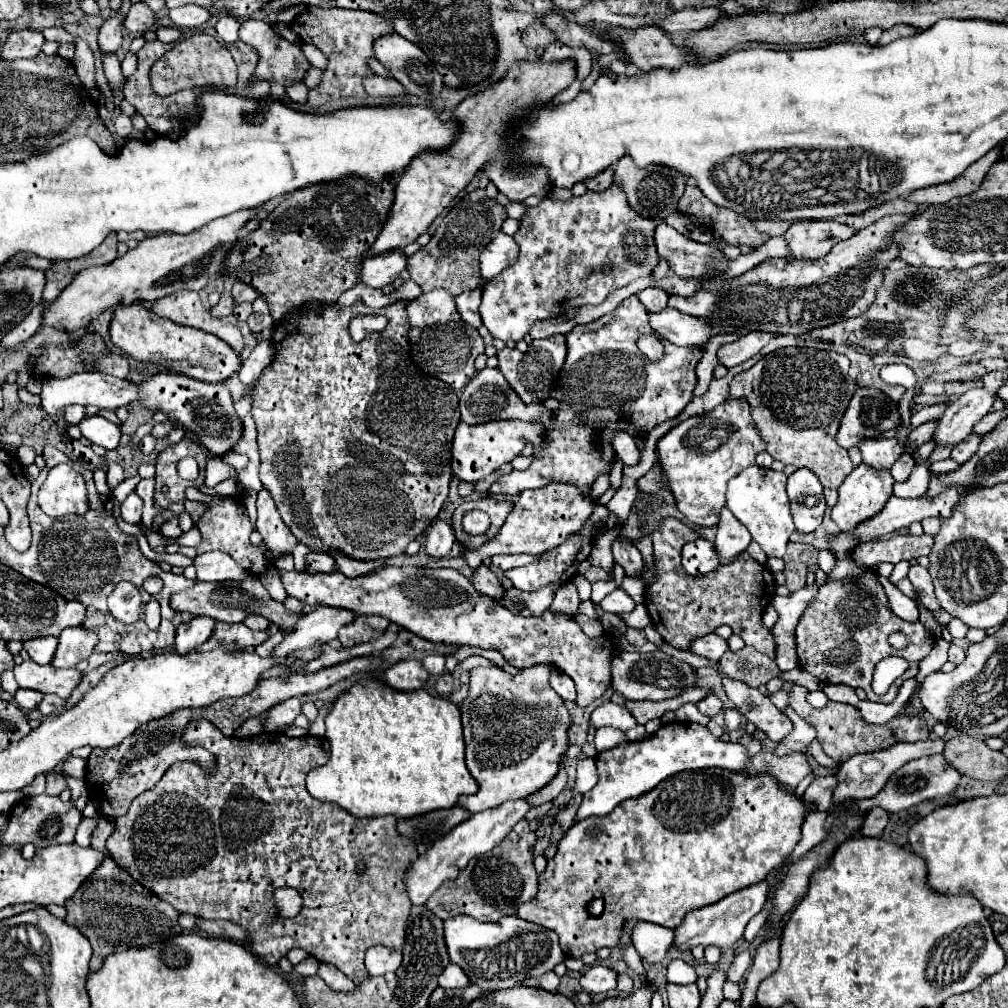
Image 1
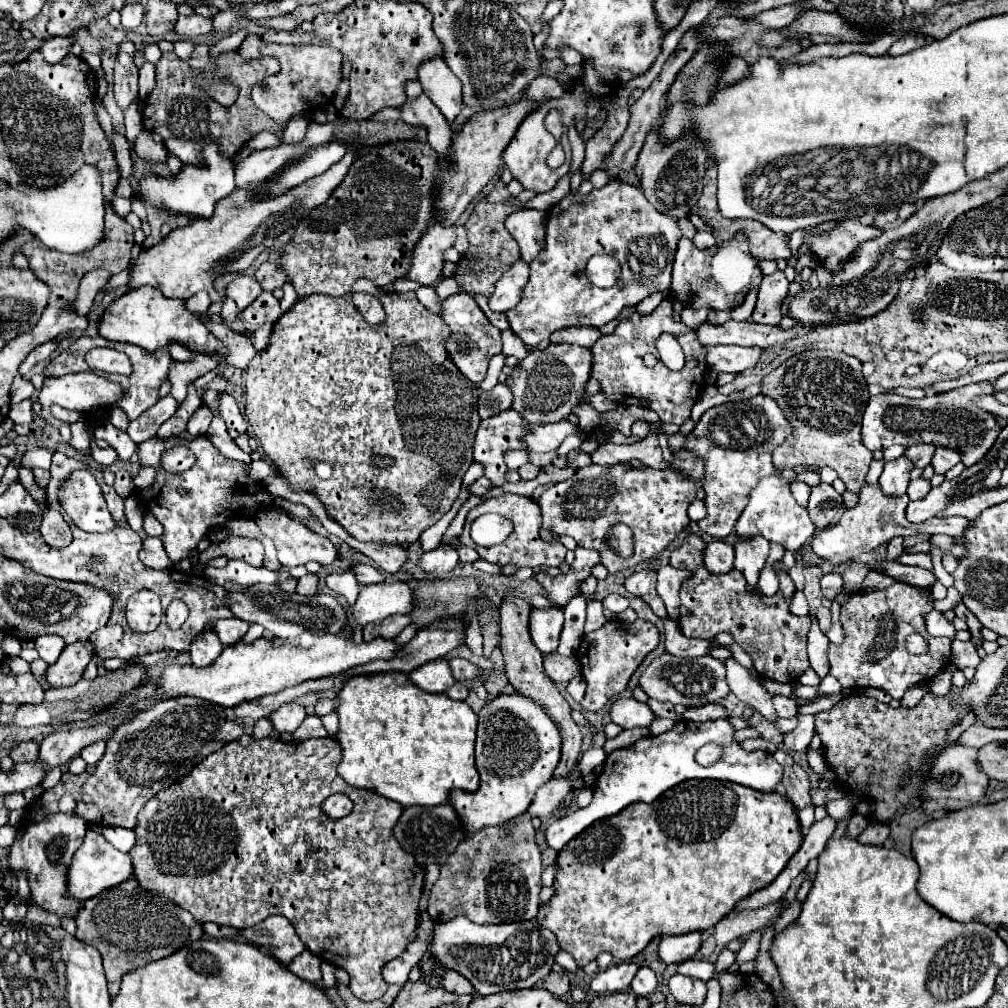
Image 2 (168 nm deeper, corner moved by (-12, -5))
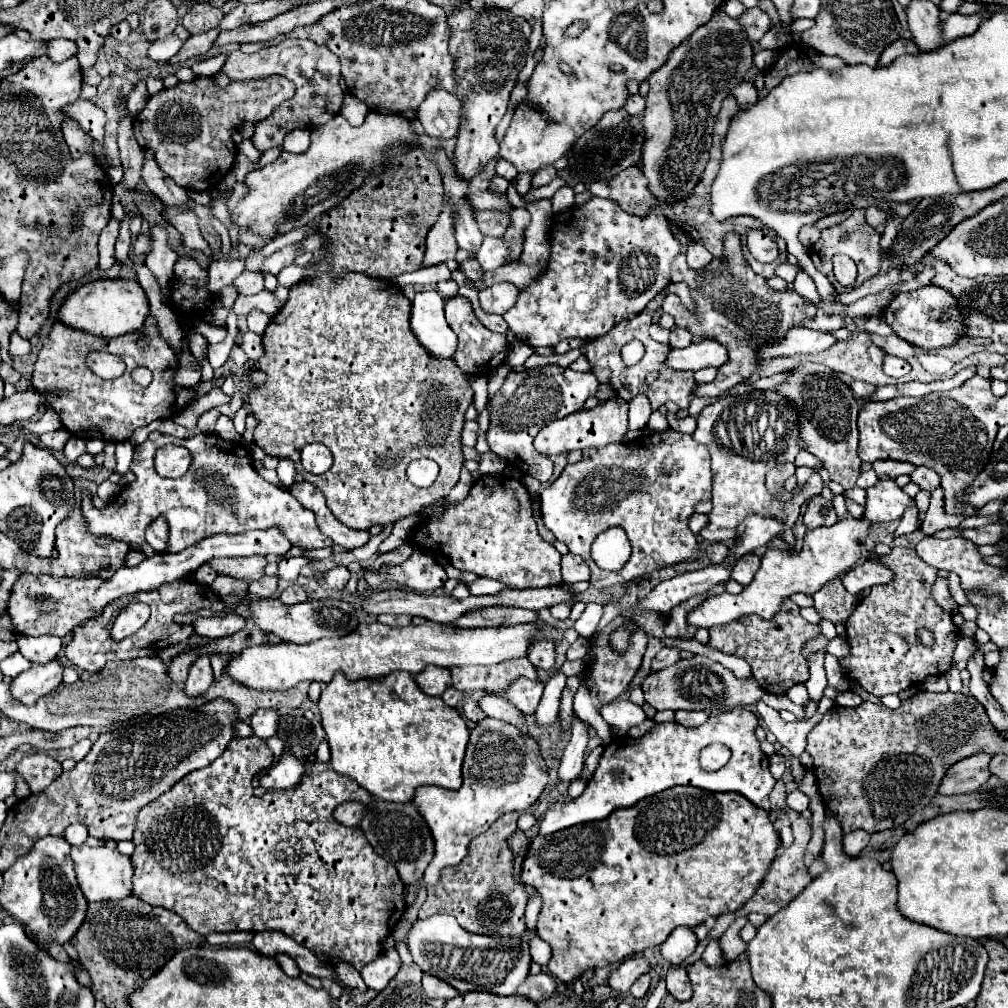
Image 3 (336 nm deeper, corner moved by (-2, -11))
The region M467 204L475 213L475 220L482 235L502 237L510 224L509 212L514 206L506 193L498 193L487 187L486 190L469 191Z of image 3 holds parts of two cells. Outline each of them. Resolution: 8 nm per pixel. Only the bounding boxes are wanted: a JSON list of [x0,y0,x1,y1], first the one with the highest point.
[[466,187,514,213],[475,210,510,237]]

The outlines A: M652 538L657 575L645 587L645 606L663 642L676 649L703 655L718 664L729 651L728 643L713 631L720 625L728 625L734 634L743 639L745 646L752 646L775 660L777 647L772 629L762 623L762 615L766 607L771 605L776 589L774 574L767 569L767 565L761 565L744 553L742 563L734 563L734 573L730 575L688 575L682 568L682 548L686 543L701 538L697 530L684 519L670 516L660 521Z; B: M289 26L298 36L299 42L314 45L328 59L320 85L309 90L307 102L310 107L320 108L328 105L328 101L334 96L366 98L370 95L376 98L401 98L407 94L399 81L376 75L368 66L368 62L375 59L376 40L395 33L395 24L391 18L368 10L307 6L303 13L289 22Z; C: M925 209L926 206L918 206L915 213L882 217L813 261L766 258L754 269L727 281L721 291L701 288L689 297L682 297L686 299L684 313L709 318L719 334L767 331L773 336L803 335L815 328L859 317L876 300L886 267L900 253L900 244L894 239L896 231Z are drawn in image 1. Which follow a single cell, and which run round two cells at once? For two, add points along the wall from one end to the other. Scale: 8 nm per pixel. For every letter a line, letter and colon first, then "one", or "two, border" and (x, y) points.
A: two, border (712, 632), (694, 638), (688, 644), (688, 649)
B: two, border (374, 73), (362, 84), (367, 94)
C: one

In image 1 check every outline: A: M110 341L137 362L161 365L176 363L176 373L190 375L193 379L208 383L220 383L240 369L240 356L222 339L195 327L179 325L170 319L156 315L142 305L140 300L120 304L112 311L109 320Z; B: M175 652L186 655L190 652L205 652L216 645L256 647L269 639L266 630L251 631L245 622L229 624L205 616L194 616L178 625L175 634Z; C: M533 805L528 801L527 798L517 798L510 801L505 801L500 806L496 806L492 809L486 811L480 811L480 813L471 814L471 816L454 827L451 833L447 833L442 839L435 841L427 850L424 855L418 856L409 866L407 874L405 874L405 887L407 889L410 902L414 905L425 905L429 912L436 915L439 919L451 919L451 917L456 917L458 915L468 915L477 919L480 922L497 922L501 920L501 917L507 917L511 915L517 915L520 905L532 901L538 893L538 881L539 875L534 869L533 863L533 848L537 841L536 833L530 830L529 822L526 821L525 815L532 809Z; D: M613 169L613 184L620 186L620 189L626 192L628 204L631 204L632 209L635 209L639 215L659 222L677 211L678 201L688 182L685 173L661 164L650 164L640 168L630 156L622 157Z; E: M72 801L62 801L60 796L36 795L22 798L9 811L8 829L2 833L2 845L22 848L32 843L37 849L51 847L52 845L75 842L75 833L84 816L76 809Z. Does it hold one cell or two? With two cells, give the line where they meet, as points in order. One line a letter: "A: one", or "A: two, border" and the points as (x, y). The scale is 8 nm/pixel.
A: one
B: two, border (215, 620), (211, 635), (194, 649)
C: two, border (525, 818), (522, 818), (493, 848), (474, 856), (454, 877), (449, 877), (425, 904)
D: one
E: one

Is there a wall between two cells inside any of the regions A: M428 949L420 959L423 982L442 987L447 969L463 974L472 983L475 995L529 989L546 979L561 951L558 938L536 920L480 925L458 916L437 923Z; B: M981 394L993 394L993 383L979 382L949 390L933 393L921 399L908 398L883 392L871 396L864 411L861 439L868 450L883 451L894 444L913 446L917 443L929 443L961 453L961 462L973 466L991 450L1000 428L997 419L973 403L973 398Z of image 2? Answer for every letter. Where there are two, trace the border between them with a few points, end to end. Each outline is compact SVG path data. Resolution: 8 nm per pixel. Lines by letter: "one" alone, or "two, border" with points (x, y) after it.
A: two, border (427, 949), (436, 959), (446, 969)
B: one

